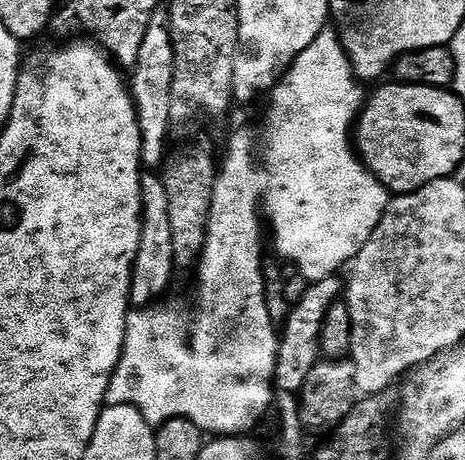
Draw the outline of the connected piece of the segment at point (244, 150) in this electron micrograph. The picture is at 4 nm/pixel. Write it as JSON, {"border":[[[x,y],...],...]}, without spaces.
{"border":[[[324,29],[317,37],[317,41],[313,41],[313,45],[309,45],[309,49],[305,49],[305,53],[301,53],[293,61],[293,65],[286,68],[285,74],[276,82],[270,92],[271,108],[267,111],[267,124],[263,127],[263,160],[255,159],[255,139],[249,132],[239,131],[228,141],[227,156],[224,159],[222,156],[213,189],[213,205],[211,206],[211,216],[207,222],[207,240],[203,246],[203,256],[199,258],[197,264],[199,284],[195,287],[195,308],[192,309],[191,316],[187,316],[185,304],[160,301],[149,307],[128,310],[121,361],[109,381],[106,406],[116,407],[128,403],[131,407],[139,410],[144,421],[152,425],[158,425],[170,419],[188,419],[193,421],[193,425],[200,427],[204,433],[210,433],[215,437],[242,436],[266,413],[267,407],[269,411],[273,403],[275,366],[279,356],[279,335],[276,323],[269,317],[269,309],[265,301],[267,284],[263,278],[263,267],[259,265],[255,267],[255,202],[258,199],[263,202],[263,211],[267,214],[272,229],[275,230],[275,247],[279,250],[280,257],[295,263],[294,270],[298,274],[304,275],[308,284],[325,281],[331,275],[339,275],[343,266],[344,270],[348,264],[355,260],[357,253],[361,253],[365,241],[369,241],[369,237],[373,237],[373,229],[377,229],[389,202],[387,188],[383,187],[381,181],[377,181],[374,173],[359,160],[353,146],[353,120],[356,118],[357,111],[356,108],[347,107],[347,91],[355,91],[358,87],[361,87],[360,80],[356,79],[355,68],[347,60],[338,30]]]}

